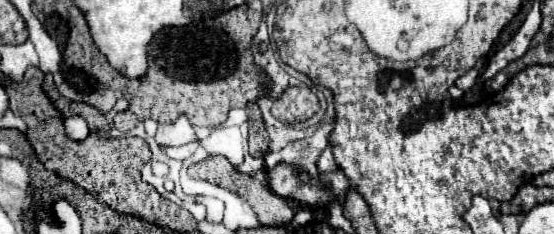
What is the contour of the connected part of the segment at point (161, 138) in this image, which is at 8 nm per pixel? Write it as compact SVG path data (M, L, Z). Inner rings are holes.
M181 116L173 124L159 124L157 134L155 134L155 140L159 146L179 146L179 144L187 144L195 138L197 136L193 132L193 126L189 124L189 120L185 116Z

